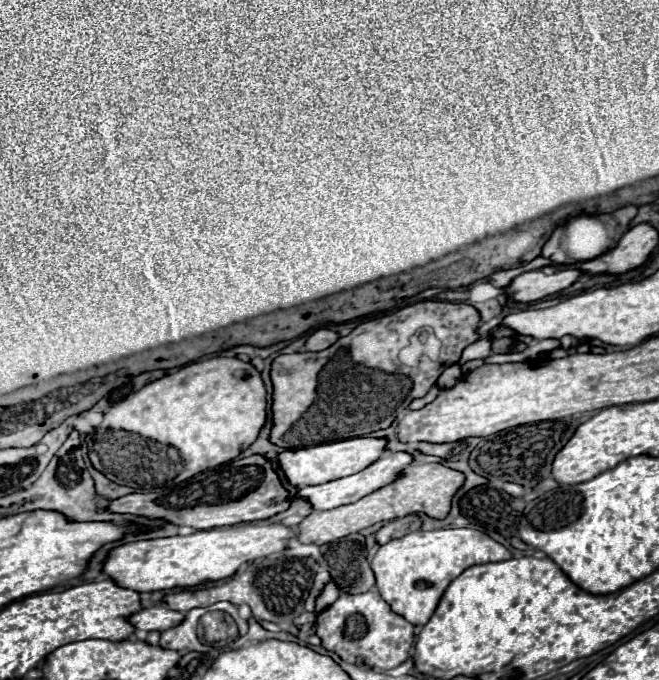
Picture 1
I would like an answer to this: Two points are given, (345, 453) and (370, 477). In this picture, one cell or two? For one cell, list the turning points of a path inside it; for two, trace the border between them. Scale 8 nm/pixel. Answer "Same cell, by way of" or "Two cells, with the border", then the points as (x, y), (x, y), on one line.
Two cells, with the border (299, 487), (324, 484), (331, 480), (338, 480), (345, 476), (357, 474), (357, 472), (365, 470), (373, 462), (377, 462), (388, 451)

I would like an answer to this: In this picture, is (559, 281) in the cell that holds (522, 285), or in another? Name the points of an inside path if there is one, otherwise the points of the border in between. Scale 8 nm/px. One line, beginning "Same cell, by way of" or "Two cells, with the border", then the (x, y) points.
Same cell, by way of (541, 284)

